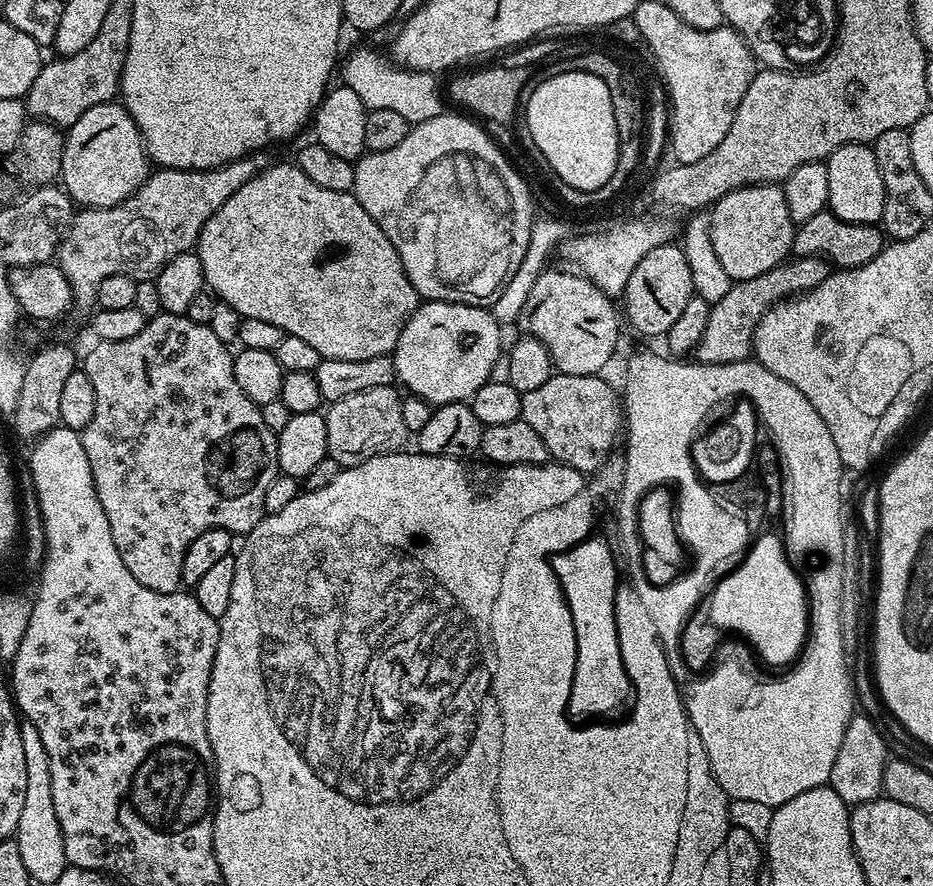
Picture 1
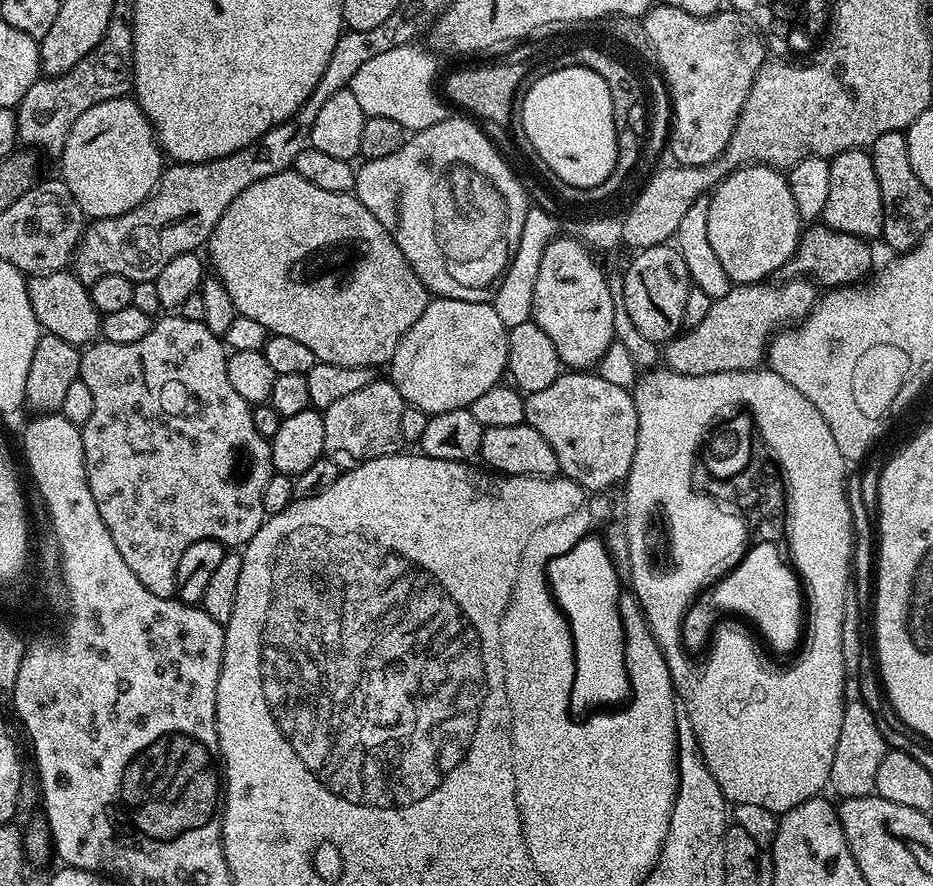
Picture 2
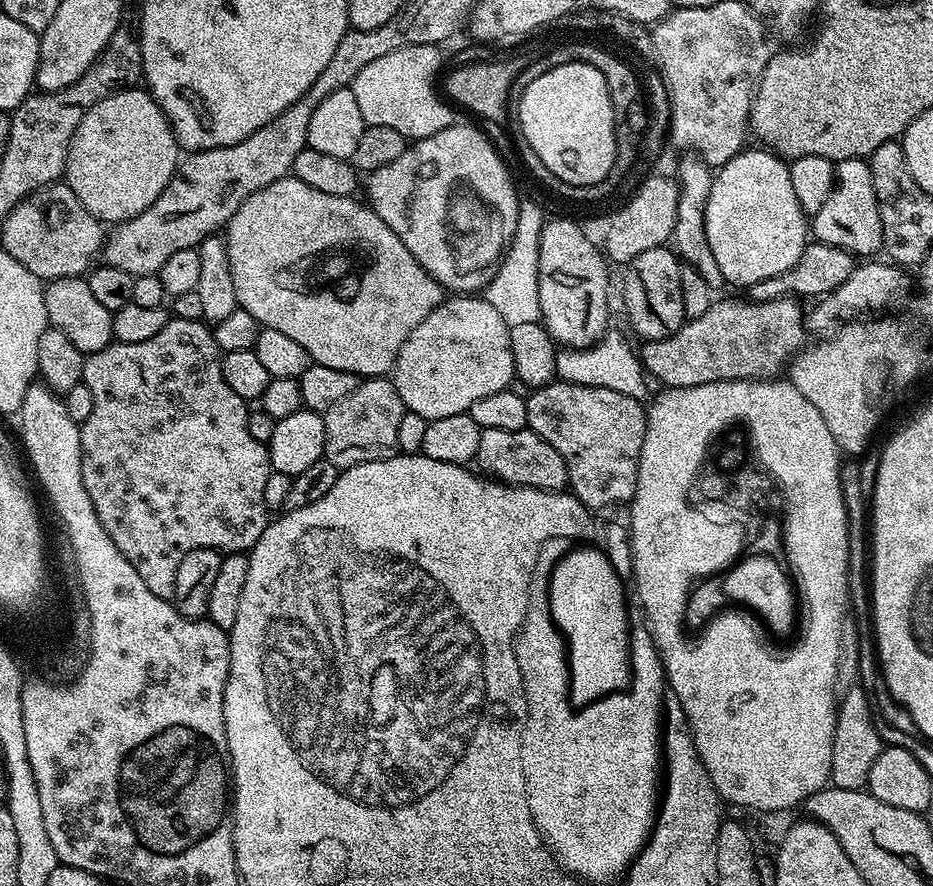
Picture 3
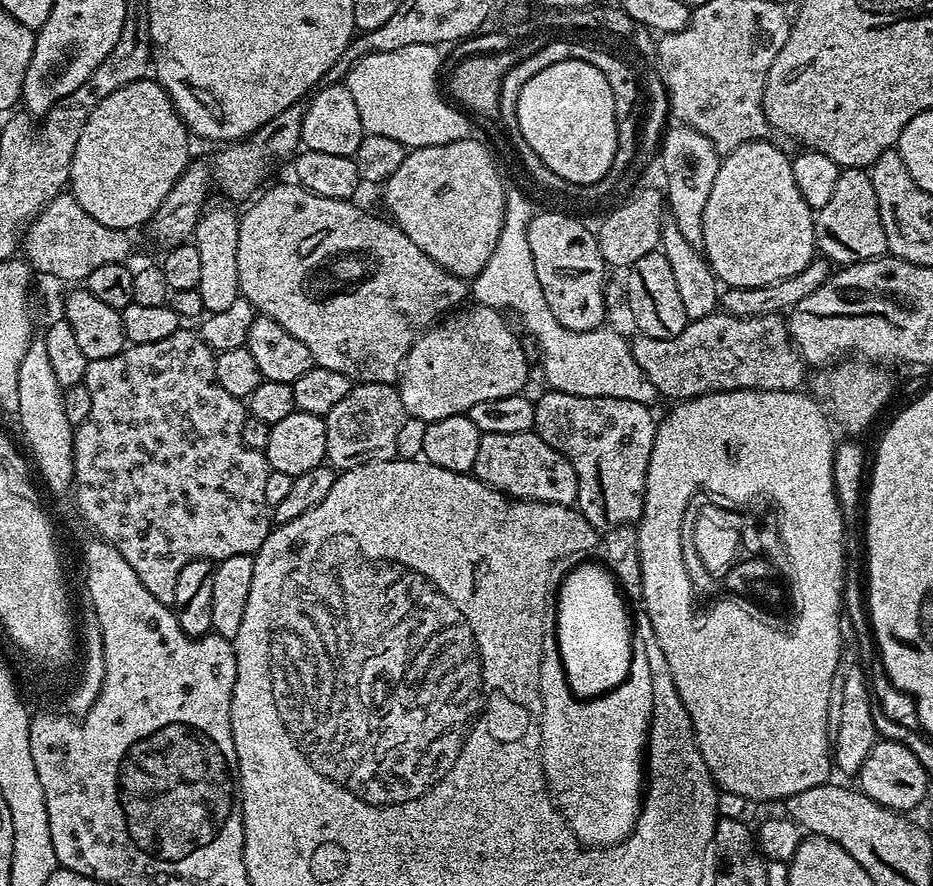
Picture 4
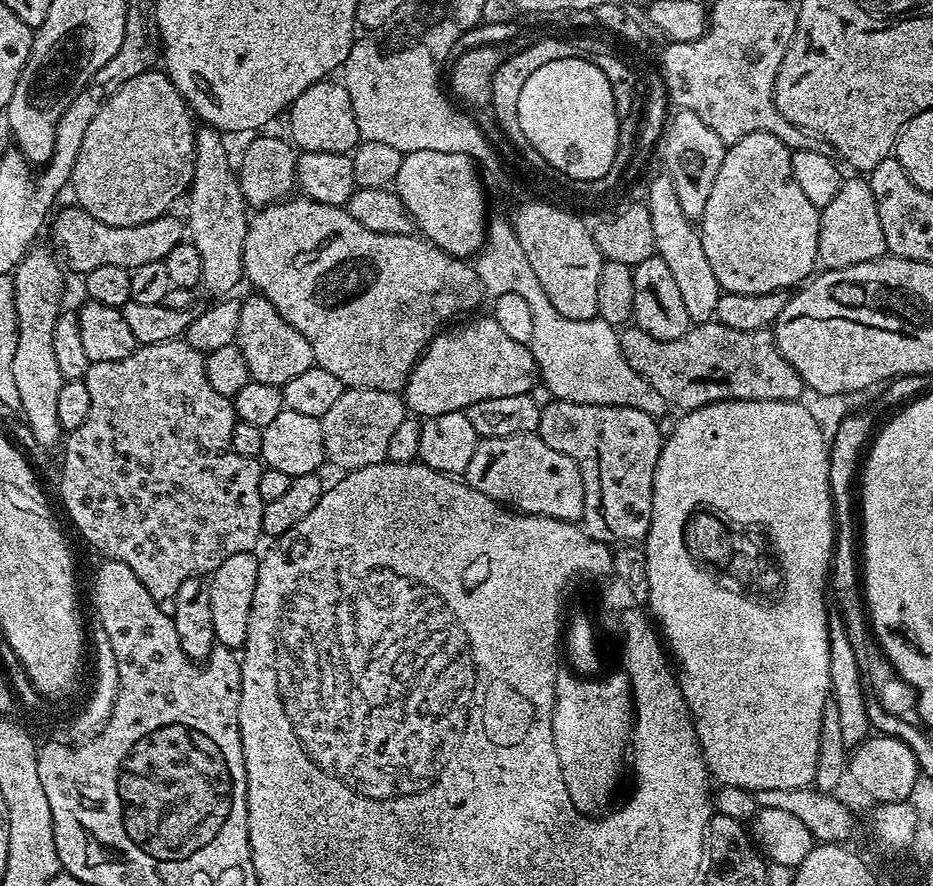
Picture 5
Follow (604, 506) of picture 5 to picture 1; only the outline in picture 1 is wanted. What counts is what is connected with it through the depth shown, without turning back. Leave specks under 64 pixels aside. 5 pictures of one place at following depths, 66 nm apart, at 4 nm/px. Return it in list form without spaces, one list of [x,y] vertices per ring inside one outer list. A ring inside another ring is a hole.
[[[565,372],[553,374],[542,386],[522,395],[522,410],[520,419],[531,426],[538,438],[546,442],[546,450],[549,457],[555,463],[565,464],[574,470],[585,474],[594,474],[608,460],[612,448],[622,436],[622,429],[625,427],[624,410],[621,397],[604,381],[603,375],[579,376],[578,374],[566,374]]]

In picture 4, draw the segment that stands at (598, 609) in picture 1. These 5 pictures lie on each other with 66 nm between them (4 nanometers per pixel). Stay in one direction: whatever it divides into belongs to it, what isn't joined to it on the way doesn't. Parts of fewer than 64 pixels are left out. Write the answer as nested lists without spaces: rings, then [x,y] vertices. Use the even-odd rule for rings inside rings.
[[[585,562],[585,563],[583,563],[583,564],[577,564],[577,565],[576,565],[576,567],[575,567],[575,568],[573,568],[573,569],[572,569],[572,571],[570,571],[570,572],[568,572],[568,573],[567,573],[567,574],[565,574],[565,575],[564,575],[564,580],[563,580],[563,581],[561,581],[561,583],[560,583],[560,587],[559,587],[559,591],[558,591],[558,593],[556,593],[556,638],[557,638],[557,646],[558,646],[558,648],[559,648],[559,649],[560,649],[560,660],[561,660],[561,662],[563,662],[563,664],[564,664],[564,673],[565,673],[565,674],[567,674],[567,675],[568,675],[568,676],[572,676],[572,677],[574,677],[574,678],[575,678],[575,679],[576,679],[576,680],[577,680],[577,682],[578,682],[578,683],[579,683],[579,685],[580,685],[580,690],[581,690],[581,692],[583,692],[583,693],[585,693],[585,694],[587,694],[587,695],[588,695],[588,697],[589,697],[589,698],[591,698],[591,697],[594,697],[594,696],[603,696],[603,695],[604,695],[604,693],[606,693],[606,692],[610,692],[610,691],[612,691],[612,689],[614,689],[614,688],[617,688],[617,687],[618,687],[618,685],[620,685],[620,683],[621,683],[621,682],[623,682],[623,680],[624,680],[624,679],[625,679],[625,678],[626,678],[626,674],[627,674],[627,673],[628,673],[628,671],[629,671],[629,670],[630,670],[630,662],[631,662],[631,661],[632,661],[632,649],[633,649],[633,647],[634,647],[634,632],[633,632],[633,629],[632,629],[632,627],[633,627],[633,624],[634,624],[634,620],[633,620],[633,617],[632,617],[632,616],[631,616],[631,615],[630,615],[630,616],[629,616],[629,617],[628,617],[628,616],[624,616],[624,615],[626,615],[626,614],[627,614],[627,612],[628,612],[628,608],[627,608],[627,606],[626,606],[626,605],[624,605],[624,600],[626,600],[626,596],[625,596],[625,593],[624,593],[624,592],[623,592],[623,591],[622,591],[622,588],[621,588],[621,585],[620,585],[620,584],[618,584],[618,583],[617,583],[617,580],[616,580],[616,577],[614,577],[614,576],[613,576],[613,574],[612,574],[612,572],[610,572],[610,571],[609,571],[609,570],[608,570],[608,568],[606,568],[606,567],[604,567],[604,566],[601,566],[601,565],[600,565],[600,564],[599,564],[599,566],[598,566],[598,565],[596,565],[596,564],[592,564],[592,563],[593,563],[593,562]],[[616,615],[620,615],[620,616],[624,616],[624,617],[622,617],[622,618],[621,618],[621,620],[620,620],[620,624],[621,624],[621,626],[622,626],[622,627],[624,627],[624,629],[622,629],[622,630],[621,630],[621,632],[608,632],[608,631],[610,631],[610,630],[611,630],[611,628],[612,628],[612,619],[614,619],[614,618],[615,618],[615,616],[616,616]]]

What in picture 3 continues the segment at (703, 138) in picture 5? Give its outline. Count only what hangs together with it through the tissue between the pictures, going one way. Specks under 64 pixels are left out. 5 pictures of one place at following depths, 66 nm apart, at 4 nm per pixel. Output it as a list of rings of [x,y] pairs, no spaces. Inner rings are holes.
[[[684,154],[680,165],[674,171],[674,179],[680,185],[678,194],[678,214],[674,218],[674,230],[670,241],[671,247],[687,267],[698,270],[702,279],[713,288],[720,290],[726,281],[722,270],[718,270],[718,262],[714,258],[714,250],[710,250],[710,238],[706,238],[706,202],[710,198],[713,169],[706,161],[695,154]]]

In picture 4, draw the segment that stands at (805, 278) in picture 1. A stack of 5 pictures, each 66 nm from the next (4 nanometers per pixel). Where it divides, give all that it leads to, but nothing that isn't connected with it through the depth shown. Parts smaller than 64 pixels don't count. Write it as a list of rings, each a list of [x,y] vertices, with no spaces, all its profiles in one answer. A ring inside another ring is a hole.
[[[717,310],[706,318],[689,320],[682,334],[674,338],[655,340],[636,334],[630,343],[634,362],[645,372],[657,393],[661,397],[669,396],[672,402],[730,390],[794,392],[806,384],[806,365],[788,333],[785,317],[780,314],[732,316]]]

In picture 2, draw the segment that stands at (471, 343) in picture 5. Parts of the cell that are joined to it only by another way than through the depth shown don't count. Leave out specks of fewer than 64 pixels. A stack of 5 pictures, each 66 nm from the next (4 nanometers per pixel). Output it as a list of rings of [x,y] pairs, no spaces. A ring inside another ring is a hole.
[[[438,296],[429,299],[426,310],[418,322],[406,330],[402,342],[394,350],[390,361],[390,379],[398,394],[402,394],[405,405],[437,416],[446,410],[471,409],[474,398],[486,394],[494,385],[505,379],[508,371],[509,328],[498,318],[492,302],[462,302],[454,298]]]

